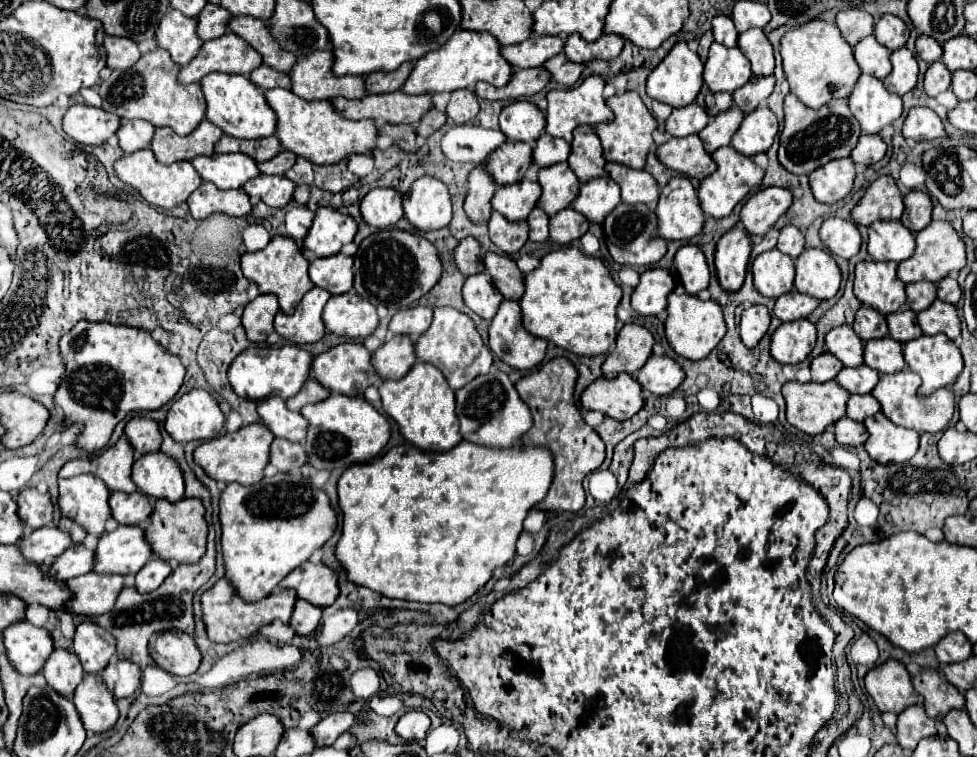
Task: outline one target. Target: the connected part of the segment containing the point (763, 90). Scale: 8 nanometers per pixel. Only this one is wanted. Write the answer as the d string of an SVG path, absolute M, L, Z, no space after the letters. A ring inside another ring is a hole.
M752 76L748 84L744 84L742 88L738 88L732 96L734 96L734 104L744 112L750 114L752 110L756 110L774 90L776 78L774 76Z

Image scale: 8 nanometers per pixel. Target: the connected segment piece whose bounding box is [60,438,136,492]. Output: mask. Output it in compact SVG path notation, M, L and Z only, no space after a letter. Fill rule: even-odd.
M120 438L112 448L96 456L66 462L60 470L60 478L72 478L72 476L90 472L102 478L112 492L114 490L134 492L136 484L132 484L132 478L130 478L132 464L134 464L134 448L128 442L128 438Z

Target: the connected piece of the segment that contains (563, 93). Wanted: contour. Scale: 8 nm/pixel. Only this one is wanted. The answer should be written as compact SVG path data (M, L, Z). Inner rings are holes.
M588 76L580 86L570 90L552 90L548 98L548 110L546 110L546 132L556 138L564 138L566 142L572 142L572 130L580 124L600 124L600 122L612 122L614 114L606 106L606 100L602 96L606 82L600 76Z

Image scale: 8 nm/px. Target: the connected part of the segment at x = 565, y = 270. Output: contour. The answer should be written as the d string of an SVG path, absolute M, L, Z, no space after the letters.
M576 246L548 252L540 266L526 274L526 292L520 298L524 328L556 346L578 354L606 354L616 340L616 308L622 288L616 286L600 258L582 254Z

